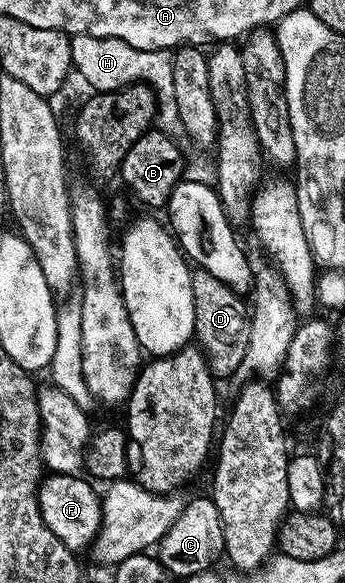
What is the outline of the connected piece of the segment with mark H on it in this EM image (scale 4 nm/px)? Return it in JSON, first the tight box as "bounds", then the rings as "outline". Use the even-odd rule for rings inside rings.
{"bounds":[70,35,184,137],"outline":[[[73,35],[70,40],[71,66],[99,91],[118,91],[132,83],[145,83],[153,88],[158,109],[155,115],[155,128],[166,135],[175,137],[184,133],[183,125],[174,101],[171,50],[138,50],[118,38],[98,39],[91,35]]]}

